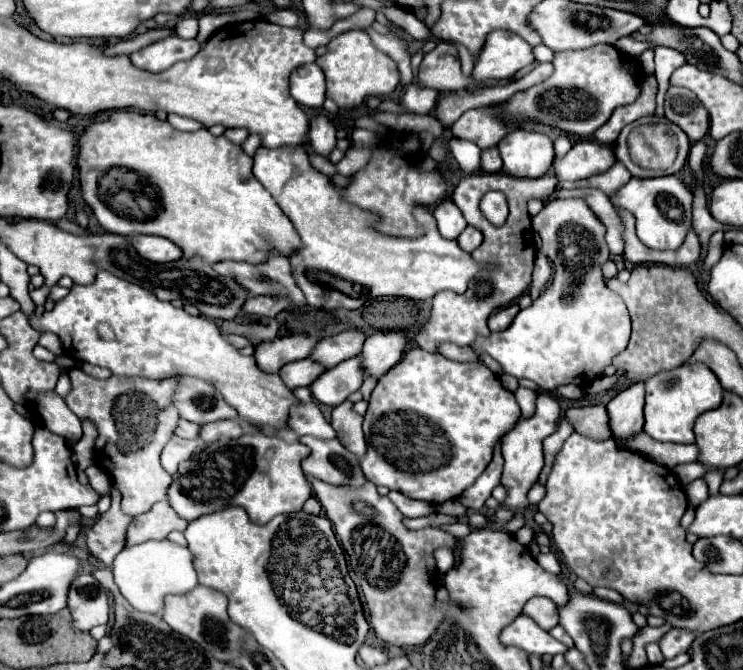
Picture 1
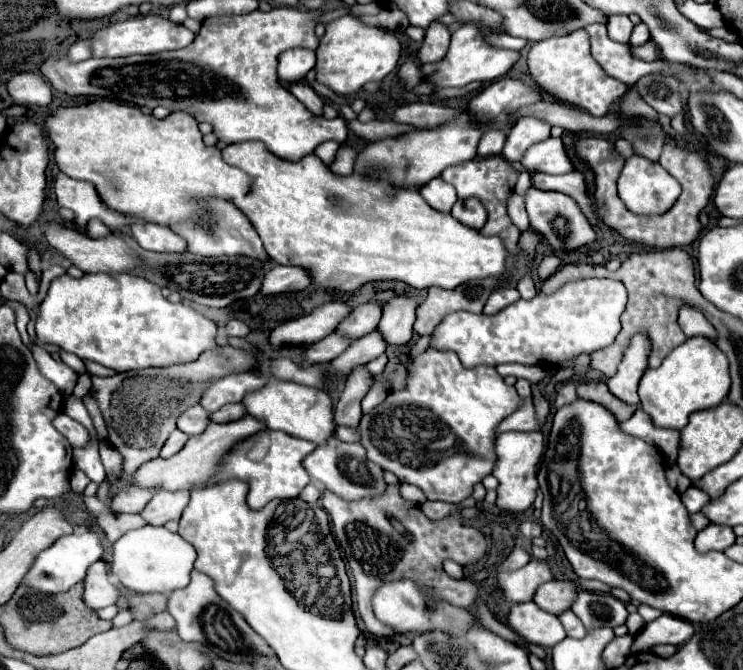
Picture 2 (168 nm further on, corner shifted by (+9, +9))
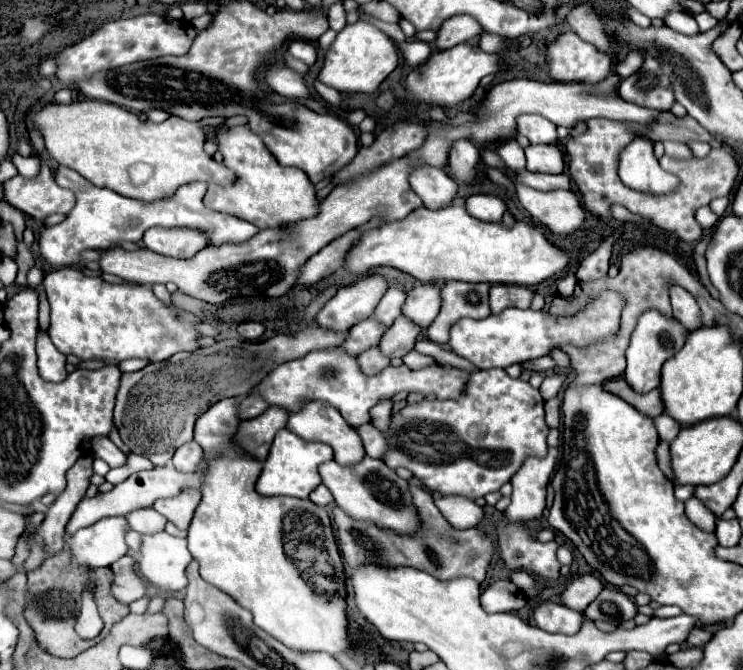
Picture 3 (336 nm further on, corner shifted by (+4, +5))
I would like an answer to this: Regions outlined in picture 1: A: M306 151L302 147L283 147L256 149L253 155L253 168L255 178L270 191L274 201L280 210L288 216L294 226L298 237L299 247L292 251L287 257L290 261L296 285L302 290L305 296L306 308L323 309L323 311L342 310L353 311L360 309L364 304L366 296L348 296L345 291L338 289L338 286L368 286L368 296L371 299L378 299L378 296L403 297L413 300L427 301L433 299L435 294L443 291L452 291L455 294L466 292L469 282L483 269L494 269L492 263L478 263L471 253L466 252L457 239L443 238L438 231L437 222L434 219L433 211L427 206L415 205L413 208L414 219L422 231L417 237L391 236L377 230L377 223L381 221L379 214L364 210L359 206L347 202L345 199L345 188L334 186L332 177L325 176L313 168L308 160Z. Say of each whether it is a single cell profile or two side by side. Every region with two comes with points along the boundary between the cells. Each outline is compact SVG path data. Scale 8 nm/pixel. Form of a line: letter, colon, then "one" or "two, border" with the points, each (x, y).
A: one

